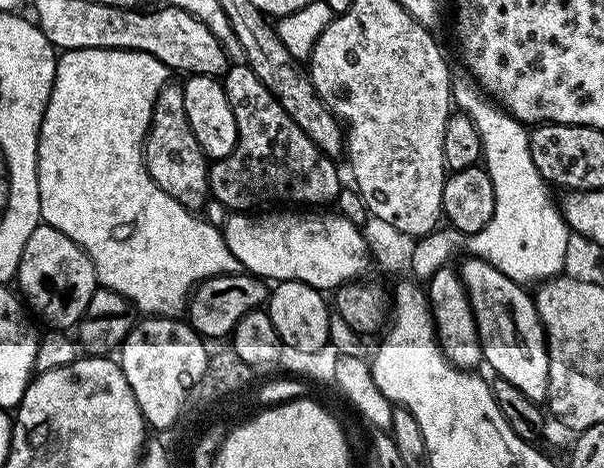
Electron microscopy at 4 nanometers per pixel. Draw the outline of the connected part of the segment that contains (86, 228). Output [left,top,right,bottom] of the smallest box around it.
[39,49,241,319]

